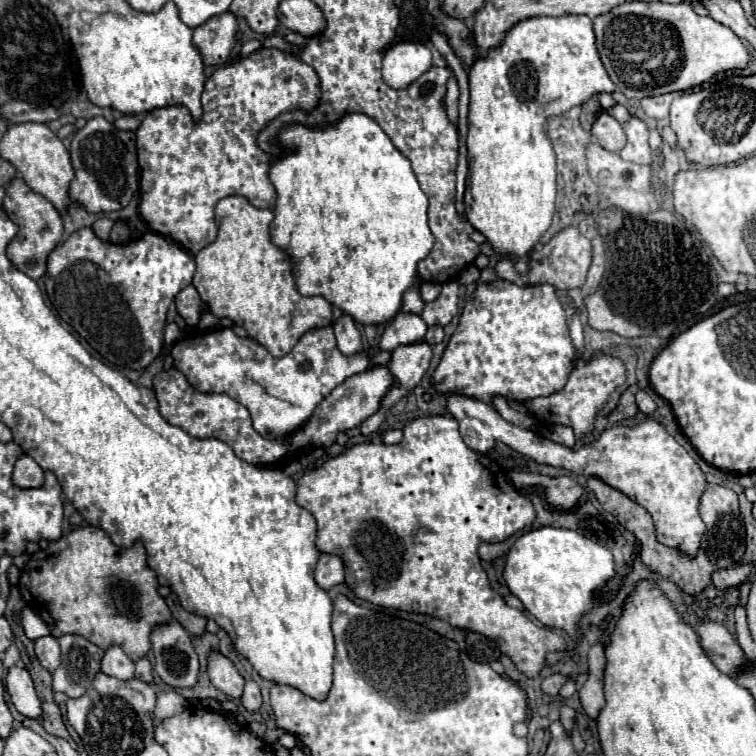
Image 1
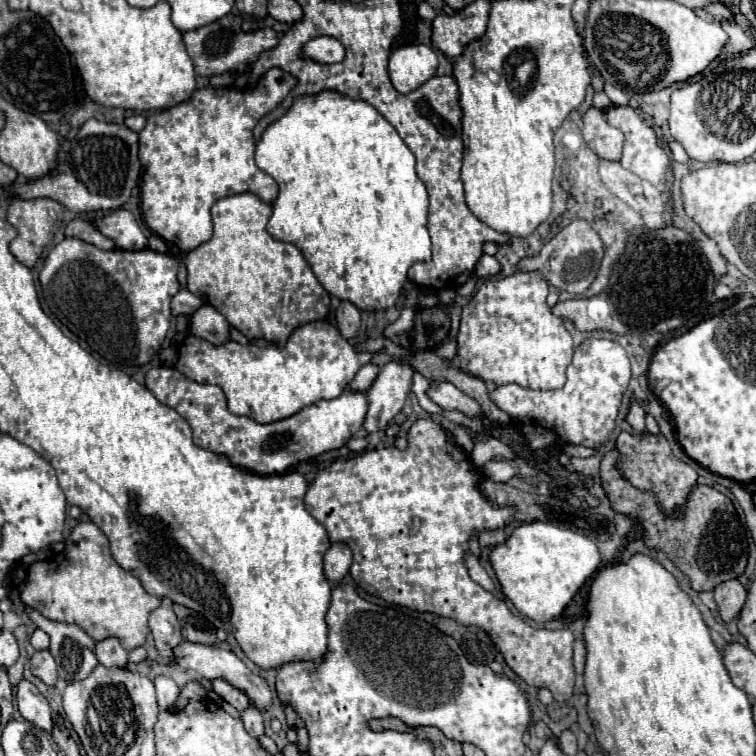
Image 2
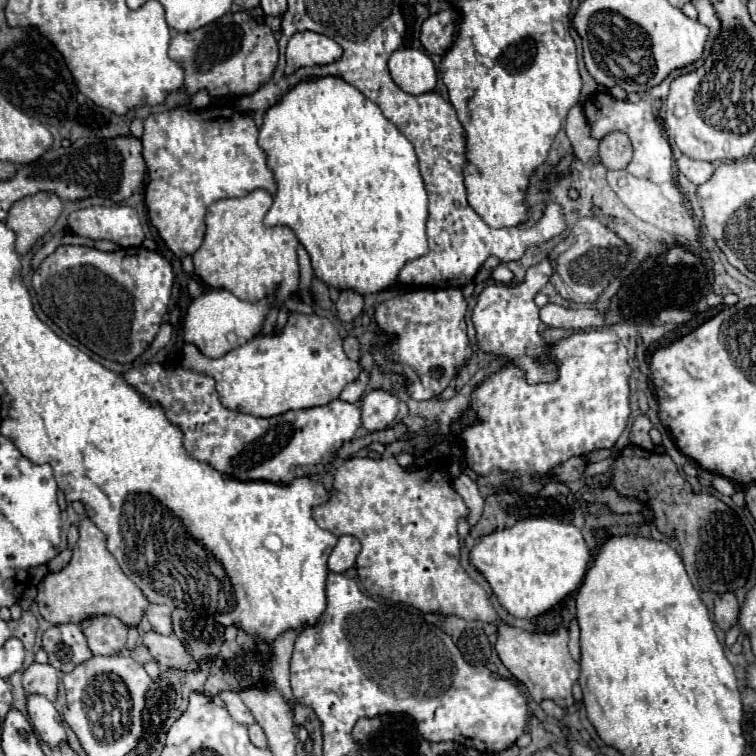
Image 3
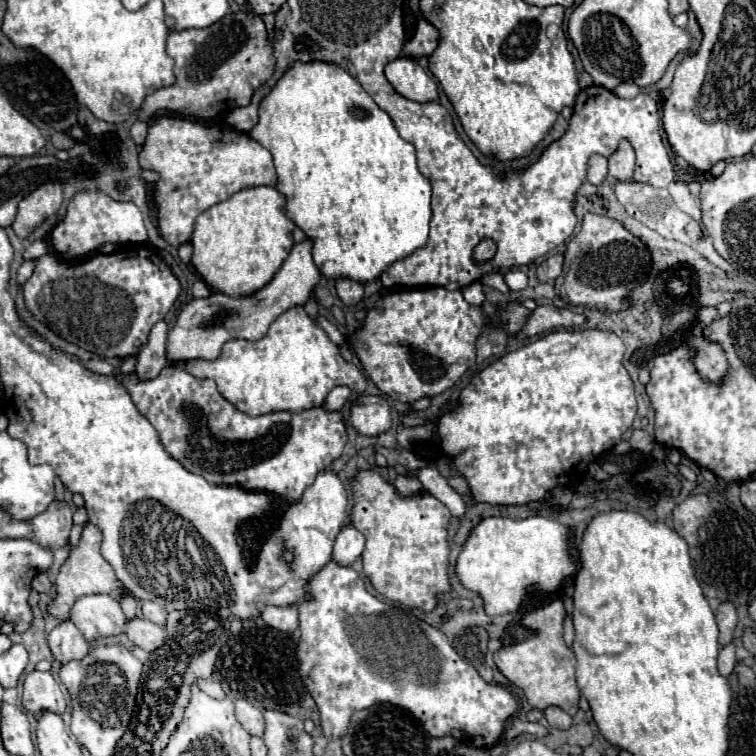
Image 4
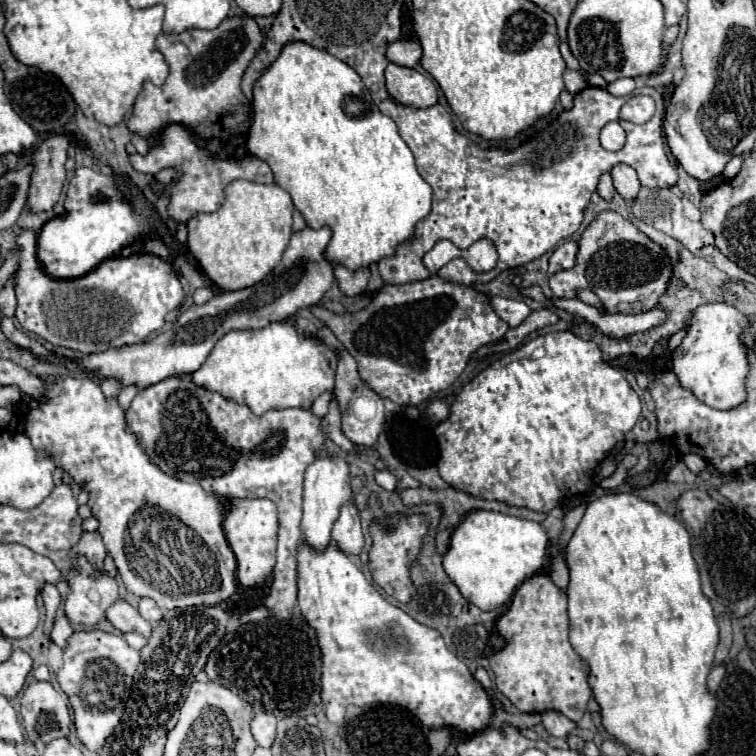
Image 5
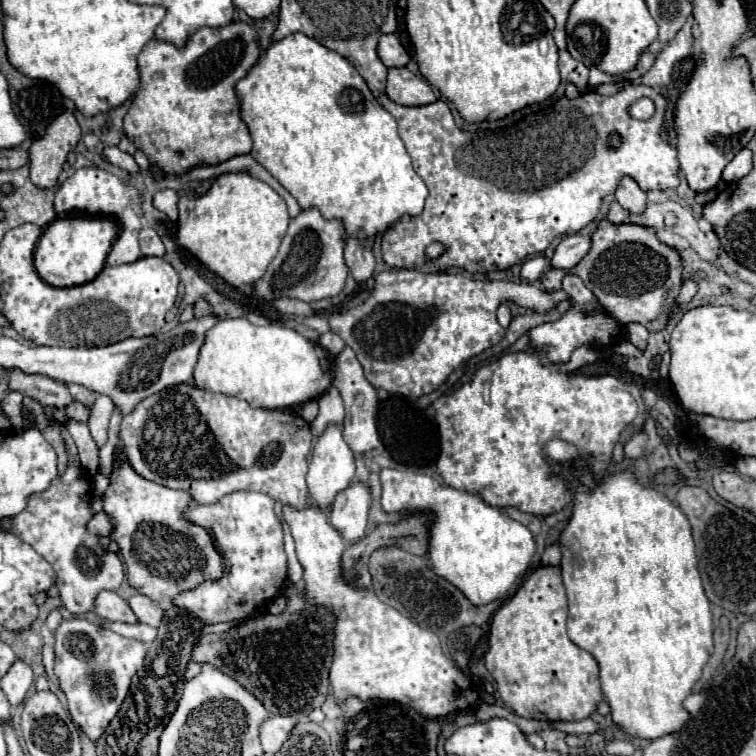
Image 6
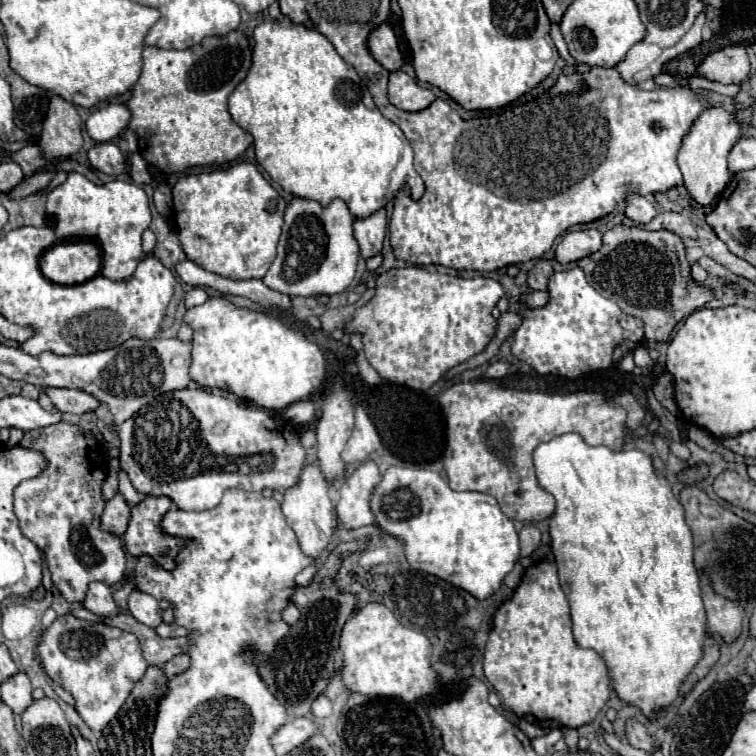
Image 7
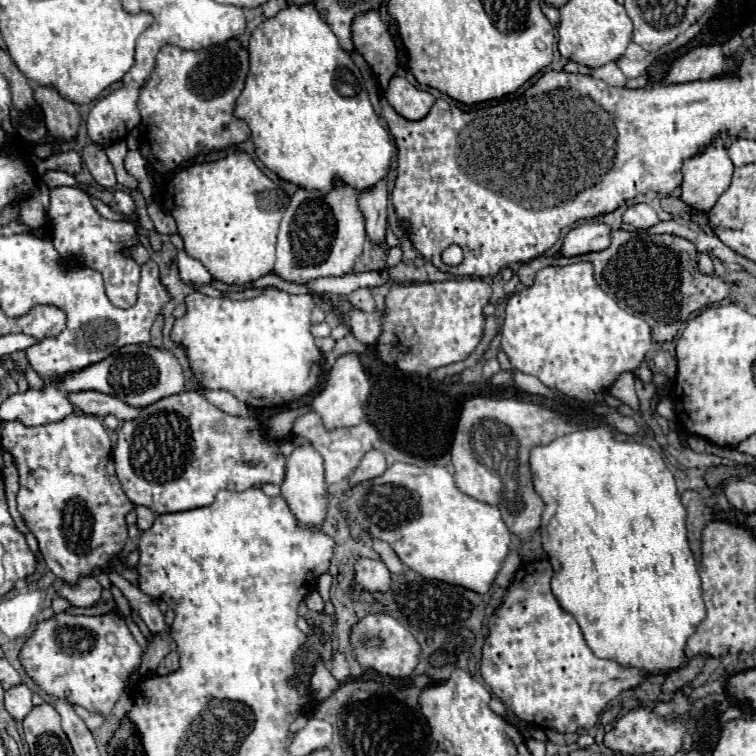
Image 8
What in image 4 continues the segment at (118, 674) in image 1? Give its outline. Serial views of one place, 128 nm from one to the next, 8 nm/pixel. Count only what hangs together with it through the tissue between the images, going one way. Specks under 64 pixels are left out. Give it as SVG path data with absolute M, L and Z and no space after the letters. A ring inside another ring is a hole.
M106 594L82 596L70 612L70 620L78 626L88 642L118 636L124 632L126 616L120 604Z

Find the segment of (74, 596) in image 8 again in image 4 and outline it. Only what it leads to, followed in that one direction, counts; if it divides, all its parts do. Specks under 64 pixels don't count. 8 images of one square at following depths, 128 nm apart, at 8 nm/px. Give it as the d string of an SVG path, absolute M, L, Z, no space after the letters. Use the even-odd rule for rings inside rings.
M142 618L126 622L126 636L146 652L154 652L166 644L166 630Z

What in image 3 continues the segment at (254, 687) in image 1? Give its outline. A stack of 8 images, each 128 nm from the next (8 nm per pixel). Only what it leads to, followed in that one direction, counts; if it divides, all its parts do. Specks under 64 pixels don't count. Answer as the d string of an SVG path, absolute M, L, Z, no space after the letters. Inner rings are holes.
M250 724L248 726L248 732L250 732L250 740L252 740L254 746L258 746L258 748L266 748L268 746L266 744L266 736L264 736L264 730L260 728L260 724Z

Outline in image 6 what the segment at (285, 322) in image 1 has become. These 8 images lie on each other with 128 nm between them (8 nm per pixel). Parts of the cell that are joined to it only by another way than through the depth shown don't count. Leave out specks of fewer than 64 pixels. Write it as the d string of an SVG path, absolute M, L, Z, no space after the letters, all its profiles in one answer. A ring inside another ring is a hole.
M240 172L220 174L206 196L194 198L192 190L180 192L178 208L180 208L178 244L234 288L250 286L264 276L268 264L274 260L280 248L280 240L284 238L284 232L290 222L284 198L278 192L274 192L266 182Z

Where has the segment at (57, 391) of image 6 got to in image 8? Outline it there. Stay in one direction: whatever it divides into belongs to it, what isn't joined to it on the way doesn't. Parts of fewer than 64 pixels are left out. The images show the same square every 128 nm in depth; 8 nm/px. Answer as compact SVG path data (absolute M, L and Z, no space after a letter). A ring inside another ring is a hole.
M94 390L68 394L68 400L82 414L92 414L92 416L100 416L100 418L106 414L114 414L120 420L132 420L140 414L140 408L132 408L114 396L106 396L102 392L94 392Z

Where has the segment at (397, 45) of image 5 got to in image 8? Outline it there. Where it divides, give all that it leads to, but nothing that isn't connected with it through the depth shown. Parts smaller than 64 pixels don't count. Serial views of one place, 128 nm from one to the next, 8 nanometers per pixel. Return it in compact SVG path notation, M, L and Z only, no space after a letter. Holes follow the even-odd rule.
M364 12L352 22L352 42L356 52L362 54L370 68L378 74L380 88L384 90L398 68L398 60L394 40L378 12Z

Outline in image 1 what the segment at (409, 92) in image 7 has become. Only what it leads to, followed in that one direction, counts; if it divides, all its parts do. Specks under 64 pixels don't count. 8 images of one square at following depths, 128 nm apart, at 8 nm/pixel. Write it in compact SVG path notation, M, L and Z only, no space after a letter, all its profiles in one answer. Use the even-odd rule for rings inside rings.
M398 42L384 52L382 78L390 88L408 88L432 66L432 52L424 44Z

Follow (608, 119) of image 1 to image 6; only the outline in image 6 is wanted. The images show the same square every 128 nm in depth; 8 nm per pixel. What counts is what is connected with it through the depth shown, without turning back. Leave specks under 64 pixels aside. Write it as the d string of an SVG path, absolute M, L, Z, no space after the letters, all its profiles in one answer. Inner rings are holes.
M622 176L616 188L616 200L622 208L626 208L632 214L640 214L646 208L646 194L630 176Z

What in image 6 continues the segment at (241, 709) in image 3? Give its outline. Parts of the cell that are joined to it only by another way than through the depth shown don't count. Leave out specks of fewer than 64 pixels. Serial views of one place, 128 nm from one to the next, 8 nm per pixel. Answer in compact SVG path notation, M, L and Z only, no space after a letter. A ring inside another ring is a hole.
M270 716L268 720L264 720L264 724L260 724L260 742L264 752L276 754L290 736L294 724L296 720L292 720L290 716Z

